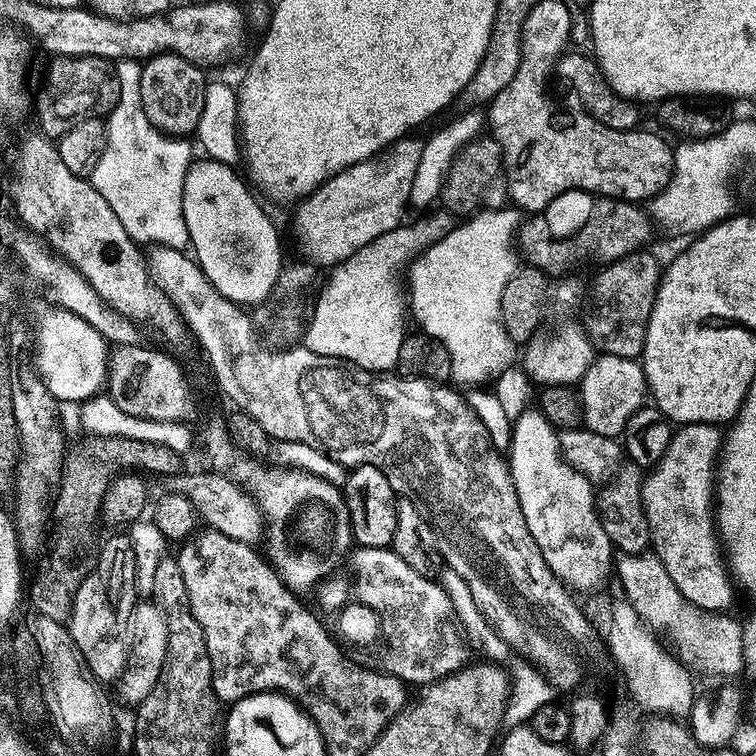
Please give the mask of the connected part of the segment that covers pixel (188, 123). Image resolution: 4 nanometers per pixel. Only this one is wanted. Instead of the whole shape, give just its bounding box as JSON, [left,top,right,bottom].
[140,52,204,134]

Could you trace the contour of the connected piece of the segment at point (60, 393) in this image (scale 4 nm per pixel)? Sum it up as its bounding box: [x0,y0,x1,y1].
[34,311,110,402]

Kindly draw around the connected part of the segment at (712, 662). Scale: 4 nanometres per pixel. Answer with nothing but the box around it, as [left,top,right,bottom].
[616,554,744,674]

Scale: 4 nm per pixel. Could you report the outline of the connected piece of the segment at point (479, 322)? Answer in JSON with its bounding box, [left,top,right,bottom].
[406,206,522,382]

